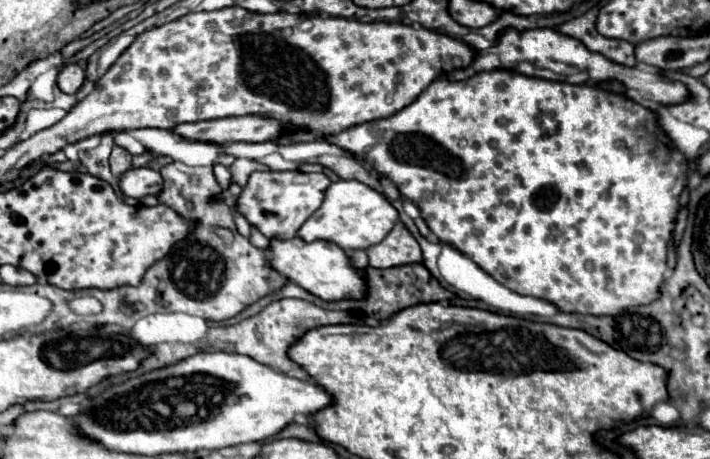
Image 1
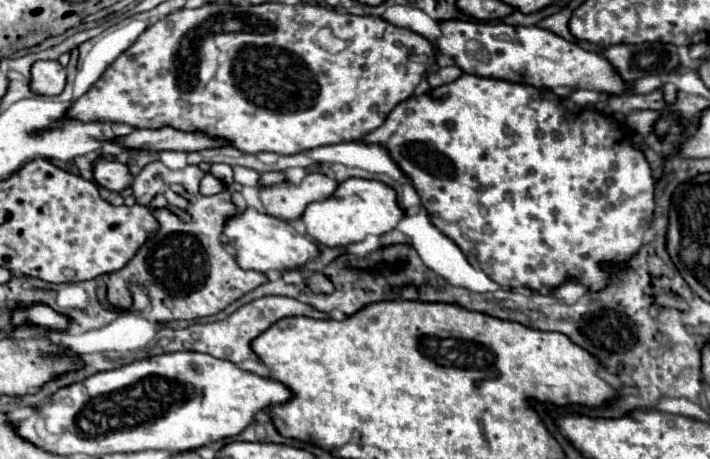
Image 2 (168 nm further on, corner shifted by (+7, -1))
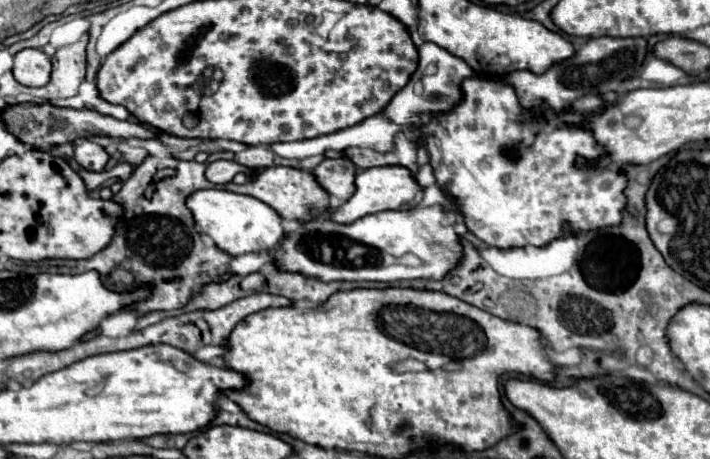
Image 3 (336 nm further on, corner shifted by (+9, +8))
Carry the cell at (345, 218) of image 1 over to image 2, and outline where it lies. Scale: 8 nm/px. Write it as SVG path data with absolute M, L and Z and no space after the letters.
M349 178L339 184L335 194L323 202L311 202L303 212L301 220L307 228L307 234L325 246L347 246L367 238L369 234L381 236L393 230L399 220L405 216L405 210L397 202L397 192L377 180Z

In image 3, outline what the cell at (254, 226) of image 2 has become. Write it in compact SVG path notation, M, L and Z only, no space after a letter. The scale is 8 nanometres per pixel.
M201 189L189 197L189 209L193 209L193 217L201 231L233 257L245 253L271 253L285 237L279 213L249 195L237 195L223 189Z

